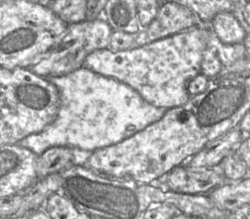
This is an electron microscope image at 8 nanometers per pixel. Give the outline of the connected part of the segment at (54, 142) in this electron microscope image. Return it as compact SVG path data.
M85 67L66 75L45 78L59 91L58 114L42 131L32 133L16 143L38 156L50 147L64 146L79 151L79 157L82 157L82 154L90 154L123 141L159 121L167 111L165 107L156 107L145 101L130 86Z

